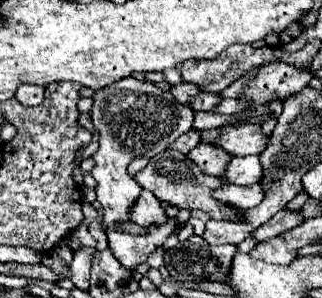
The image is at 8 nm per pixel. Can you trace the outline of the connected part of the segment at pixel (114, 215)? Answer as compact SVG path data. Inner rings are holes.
M133 77L121 79L105 89L95 91L93 99L93 125L101 133L101 137L99 149L93 155L97 165L91 175L97 181L95 191L103 207L103 225L105 229L113 229L117 223L131 221L129 209L141 195L141 187L133 177L129 177L127 165L135 157L155 157L157 153L165 151L169 143L191 129L193 111L175 103L167 87L149 81L137 81Z

